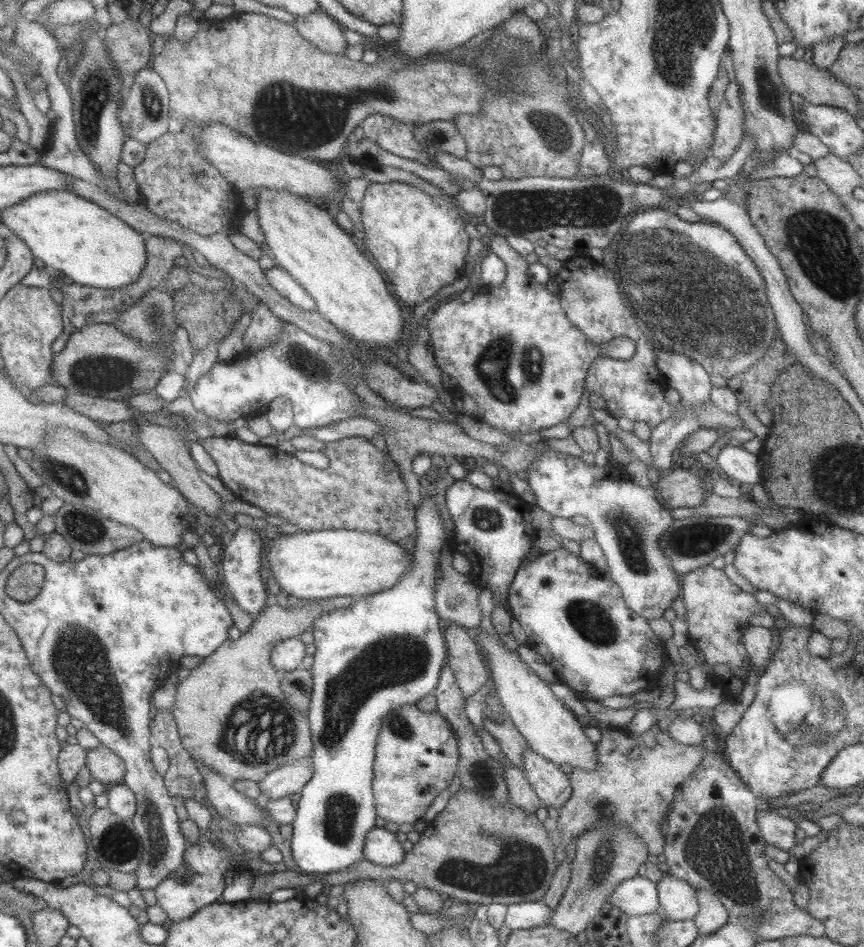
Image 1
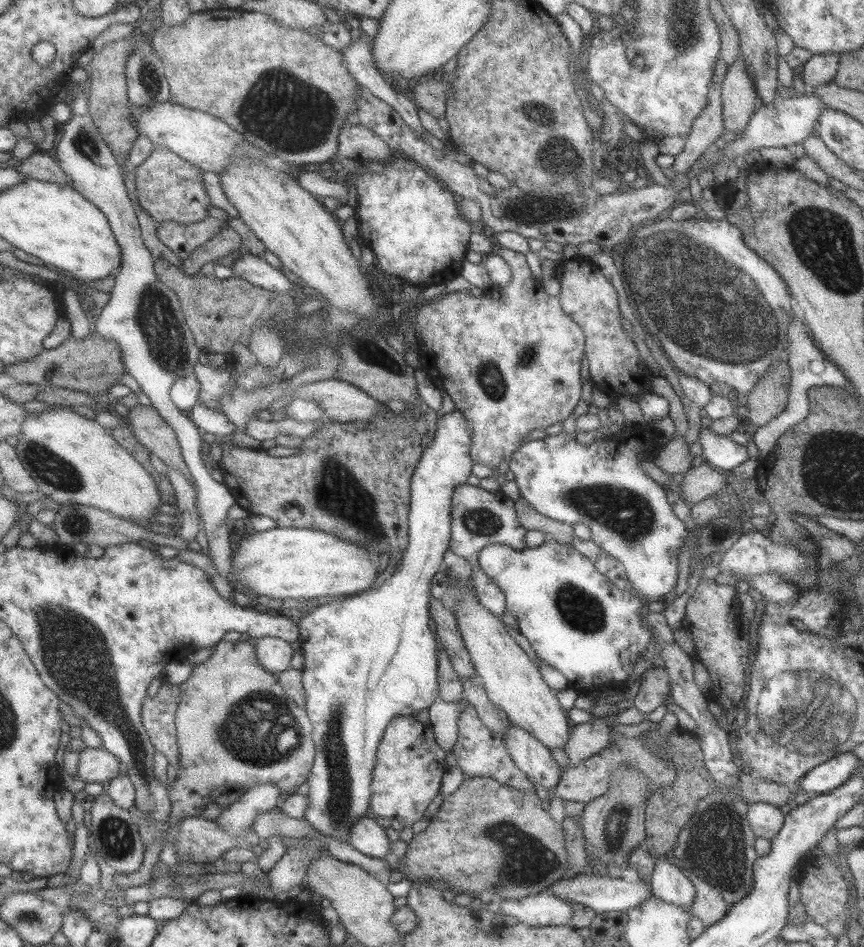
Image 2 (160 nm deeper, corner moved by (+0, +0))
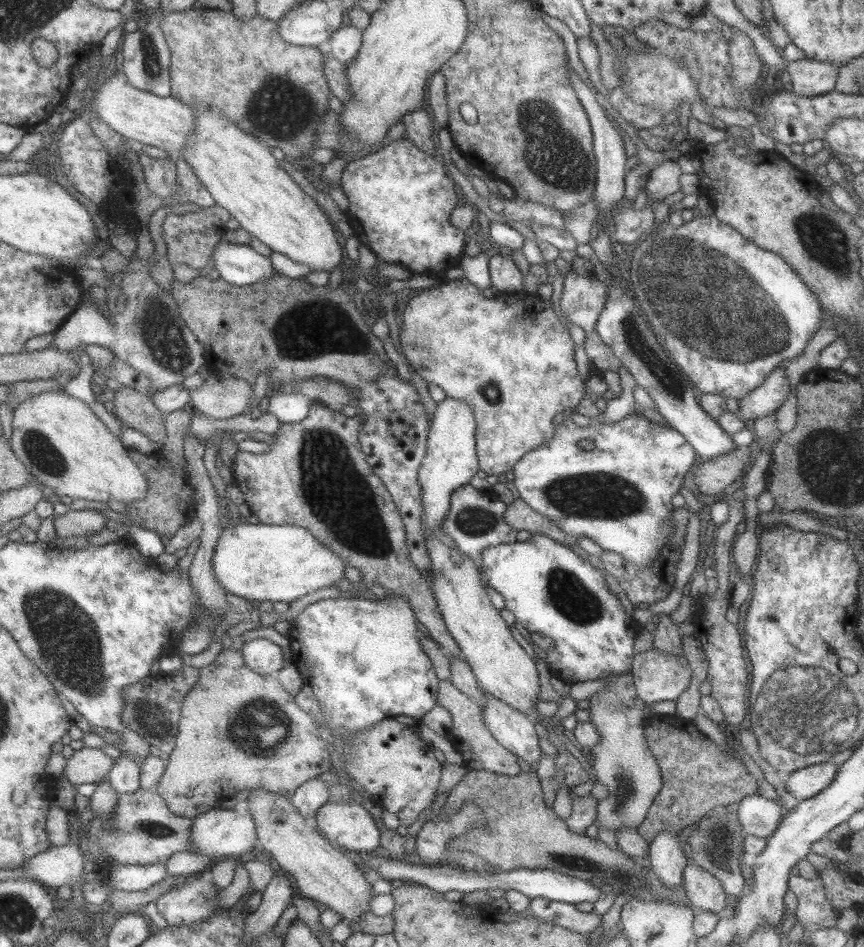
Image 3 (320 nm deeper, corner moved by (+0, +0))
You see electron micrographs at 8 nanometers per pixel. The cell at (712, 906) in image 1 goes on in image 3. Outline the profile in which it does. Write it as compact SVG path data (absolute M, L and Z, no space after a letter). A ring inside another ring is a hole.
M688 863L683 870L682 887L686 891L689 904L695 911L703 910L711 914L723 914L726 895L720 883L703 868Z

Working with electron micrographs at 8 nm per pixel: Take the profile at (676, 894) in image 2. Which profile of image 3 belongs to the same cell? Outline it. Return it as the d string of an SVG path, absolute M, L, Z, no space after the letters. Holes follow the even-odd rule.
M659 832L648 844L650 870L668 887L681 887L683 870L688 864L679 847L679 836L673 832Z

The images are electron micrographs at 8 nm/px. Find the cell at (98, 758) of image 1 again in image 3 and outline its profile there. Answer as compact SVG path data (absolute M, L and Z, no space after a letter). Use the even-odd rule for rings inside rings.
M84 746L79 750L74 750L65 761L62 776L75 786L99 783L109 772L113 761L101 749Z

